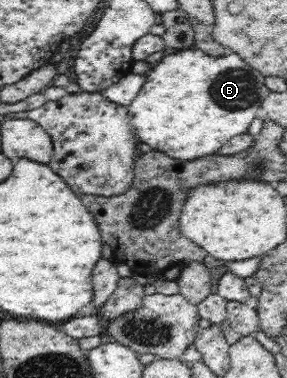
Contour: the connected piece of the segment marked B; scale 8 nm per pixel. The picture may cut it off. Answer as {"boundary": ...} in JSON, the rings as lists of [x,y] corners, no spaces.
{"boundary":[[[196,48],[169,51],[146,75],[141,91],[128,106],[138,143],[148,144],[154,150],[180,161],[193,161],[213,155],[233,136],[248,132],[250,123],[261,109],[262,99],[271,93],[266,88],[265,76],[234,52],[215,57]]]}

